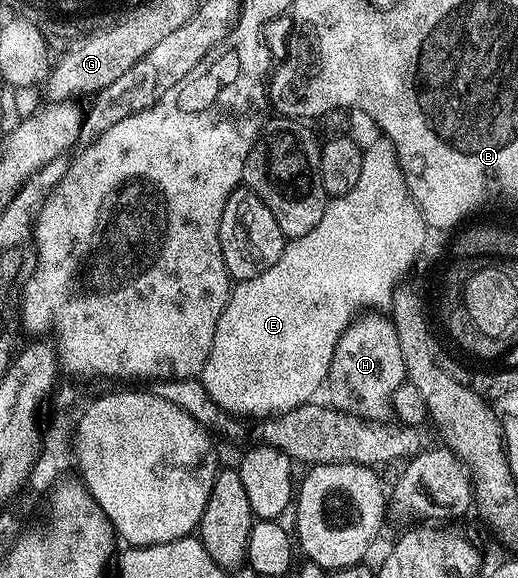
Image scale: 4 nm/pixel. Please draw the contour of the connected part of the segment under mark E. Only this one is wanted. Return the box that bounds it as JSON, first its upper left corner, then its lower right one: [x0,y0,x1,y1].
[200,139,422,418]

